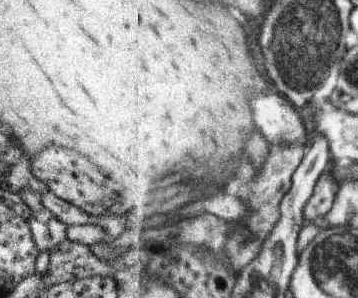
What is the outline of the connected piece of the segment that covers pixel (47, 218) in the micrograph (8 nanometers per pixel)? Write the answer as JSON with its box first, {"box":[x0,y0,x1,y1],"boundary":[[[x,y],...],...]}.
{"box":[28,209,67,253],"boundary":[[[47,209],[31,213],[28,225],[33,234],[34,245],[39,253],[47,253],[48,250],[67,239],[67,227],[57,220]]]}

